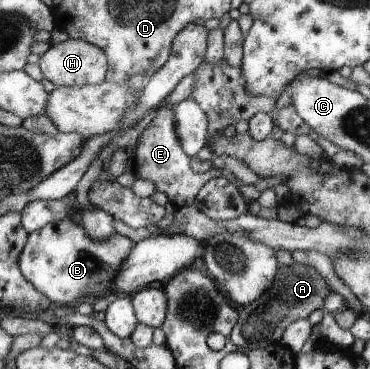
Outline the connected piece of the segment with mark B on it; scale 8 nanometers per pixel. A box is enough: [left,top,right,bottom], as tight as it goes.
[18,218,134,309]

